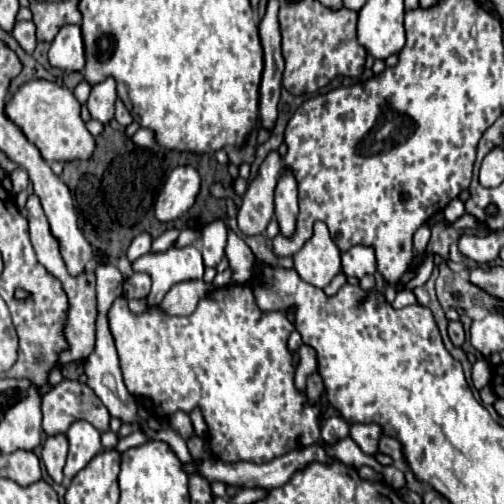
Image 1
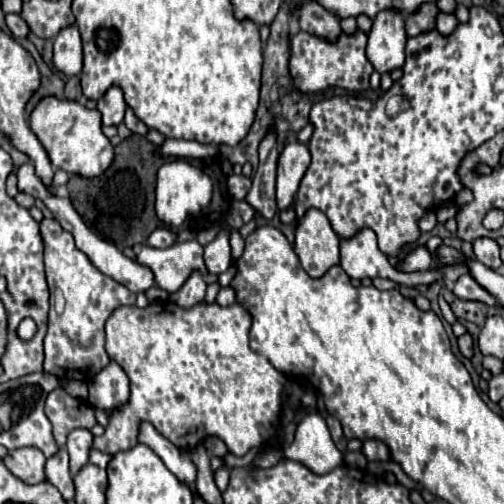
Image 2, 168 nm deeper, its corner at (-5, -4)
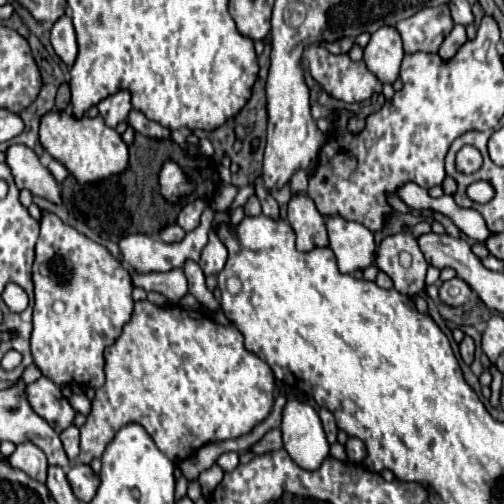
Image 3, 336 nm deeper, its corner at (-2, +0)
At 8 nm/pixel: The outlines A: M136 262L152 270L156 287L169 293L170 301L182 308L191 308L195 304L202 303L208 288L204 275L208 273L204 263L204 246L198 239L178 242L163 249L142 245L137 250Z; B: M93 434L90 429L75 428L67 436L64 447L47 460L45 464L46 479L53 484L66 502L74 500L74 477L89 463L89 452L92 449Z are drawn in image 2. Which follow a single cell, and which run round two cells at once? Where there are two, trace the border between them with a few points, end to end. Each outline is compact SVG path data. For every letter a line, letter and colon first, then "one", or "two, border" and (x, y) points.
A: two, border (204, 274), (194, 269), (186, 277), (186, 280), (170, 294)
B: two, border (64, 447), (68, 455), (69, 473), (73, 477)

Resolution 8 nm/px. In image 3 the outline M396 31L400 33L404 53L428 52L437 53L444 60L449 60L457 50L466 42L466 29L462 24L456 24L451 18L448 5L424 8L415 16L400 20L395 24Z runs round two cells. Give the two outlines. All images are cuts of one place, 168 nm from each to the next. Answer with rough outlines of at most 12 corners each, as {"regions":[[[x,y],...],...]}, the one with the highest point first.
{"regions":[[[448,5],[400,20],[404,53],[438,53],[454,23]],[[454,23],[437,54],[449,60],[466,42],[462,24]]]}

